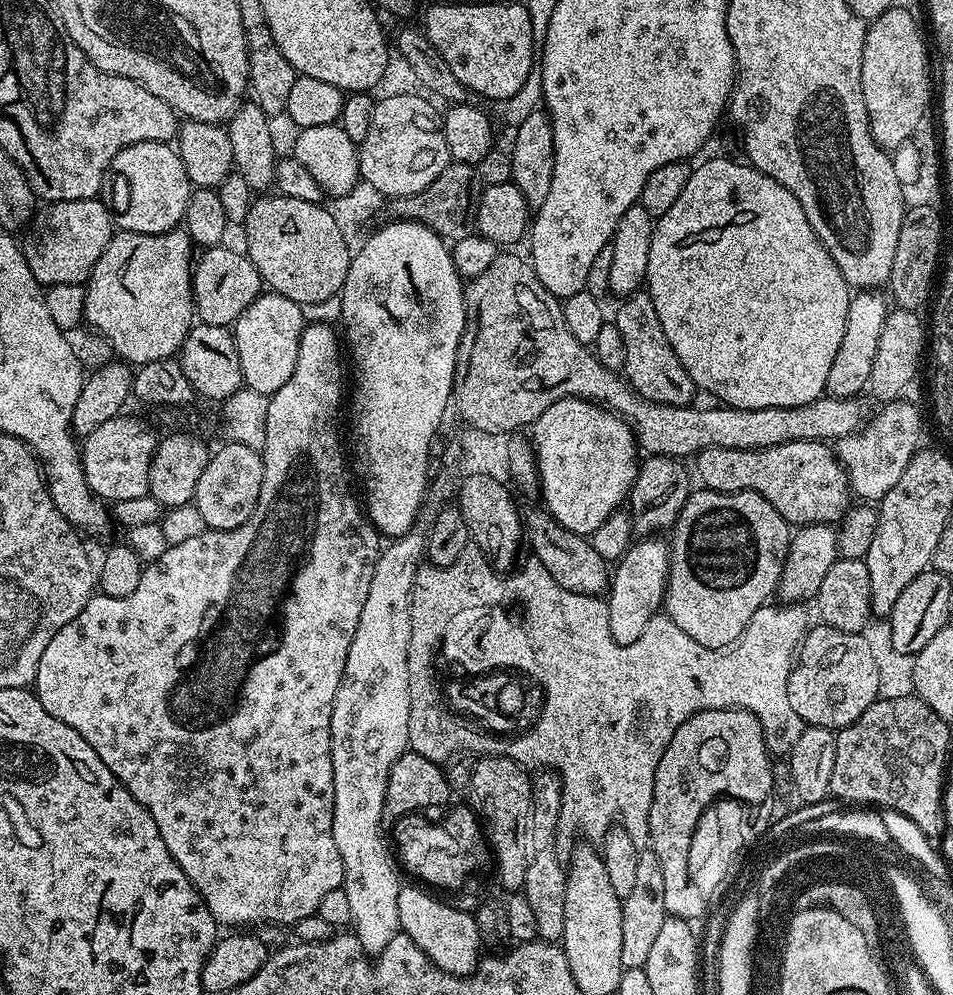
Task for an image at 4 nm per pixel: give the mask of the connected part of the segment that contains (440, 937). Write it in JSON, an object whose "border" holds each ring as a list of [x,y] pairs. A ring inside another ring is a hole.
{"border":[[[401,887],[398,894],[398,918],[400,932],[408,936],[442,970],[455,976],[468,976],[476,971],[476,965],[482,959],[482,945],[479,938],[478,926],[471,911],[463,912],[436,896],[431,896],[423,887]]]}

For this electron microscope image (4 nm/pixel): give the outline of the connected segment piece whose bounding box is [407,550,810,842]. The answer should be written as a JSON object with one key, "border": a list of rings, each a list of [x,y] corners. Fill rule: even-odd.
{"border":[[[465,552],[458,554],[458,560],[451,563],[445,568],[438,568],[432,565],[422,566],[415,576],[415,590],[412,593],[411,606],[411,634],[410,634],[410,650],[408,651],[408,665],[410,666],[410,719],[408,733],[408,747],[411,751],[422,754],[426,758],[430,758],[430,762],[441,766],[447,765],[453,758],[463,757],[464,752],[476,752],[477,757],[481,756],[508,756],[514,752],[514,746],[504,746],[502,742],[496,742],[497,733],[491,732],[488,736],[476,736],[476,728],[468,728],[468,724],[460,724],[460,720],[452,720],[455,712],[448,707],[445,699],[442,697],[441,691],[438,692],[438,680],[434,672],[432,664],[435,654],[439,653],[441,644],[439,634],[442,628],[450,628],[453,623],[452,619],[462,617],[462,609],[464,604],[496,604],[496,600],[504,600],[504,596],[500,596],[500,592],[512,592],[512,600],[516,596],[520,596],[520,600],[528,600],[528,608],[524,612],[528,612],[528,616],[524,616],[524,636],[528,636],[528,640],[532,640],[532,636],[536,636],[536,640],[532,640],[532,648],[536,648],[536,668],[532,668],[536,672],[536,676],[540,676],[540,687],[544,690],[544,700],[554,702],[556,706],[566,706],[566,712],[586,712],[586,726],[588,726],[588,748],[590,754],[584,754],[586,760],[586,782],[578,782],[578,834],[581,837],[587,838],[592,842],[603,841],[604,835],[608,833],[608,829],[617,823],[616,820],[620,816],[620,812],[624,815],[622,826],[632,835],[632,839],[637,842],[648,840],[648,823],[650,822],[650,806],[654,798],[654,774],[658,762],[662,758],[662,754],[666,750],[666,746],[670,746],[670,738],[674,738],[674,734],[678,730],[678,726],[682,726],[682,722],[686,722],[696,712],[702,710],[714,710],[715,708],[745,708],[748,712],[753,712],[758,719],[768,718],[772,720],[770,710],[774,710],[774,718],[786,718],[788,716],[788,707],[790,700],[788,694],[788,679],[792,673],[792,665],[796,663],[796,657],[800,651],[800,644],[804,640],[805,634],[810,627],[808,621],[807,607],[801,606],[796,602],[784,602],[779,606],[781,608],[772,608],[773,606],[765,606],[759,608],[754,614],[752,621],[744,627],[744,635],[740,637],[735,646],[729,647],[727,650],[718,648],[707,648],[698,642],[694,642],[694,638],[690,638],[690,634],[686,634],[686,630],[682,630],[682,626],[678,626],[678,622],[674,622],[667,614],[658,614],[654,618],[650,618],[648,623],[648,631],[642,634],[642,638],[638,638],[638,642],[633,644],[619,644],[614,642],[614,638],[610,634],[610,614],[608,613],[607,599],[600,596],[587,596],[586,594],[574,594],[570,590],[566,590],[562,586],[558,586],[558,582],[554,582],[554,578],[550,578],[550,574],[546,570],[546,566],[542,566],[542,562],[538,562],[538,558],[534,555],[527,557],[524,568],[517,567],[511,574],[501,574],[497,569],[484,568],[488,557],[480,560],[481,556],[476,556],[476,552]]]}

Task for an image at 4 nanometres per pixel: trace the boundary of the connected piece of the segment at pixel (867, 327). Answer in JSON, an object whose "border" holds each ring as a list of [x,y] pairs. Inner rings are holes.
{"border":[[[860,290],[849,299],[842,346],[838,346],[838,354],[834,354],[834,363],[830,365],[830,374],[826,374],[824,391],[827,395],[850,400],[859,397],[859,392],[868,388],[870,370],[874,370],[874,354],[878,351],[878,338],[882,338],[882,326],[890,311],[889,301],[884,301],[880,294],[876,290]]]}

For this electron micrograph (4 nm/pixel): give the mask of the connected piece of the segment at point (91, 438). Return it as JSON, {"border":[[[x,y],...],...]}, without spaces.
{"border":[[[121,414],[98,425],[89,436],[83,437],[80,450],[80,461],[86,474],[86,482],[93,493],[105,502],[117,500],[129,500],[130,498],[142,498],[148,495],[148,483],[150,482],[150,466],[156,453],[158,435],[144,420],[136,416]]]}

